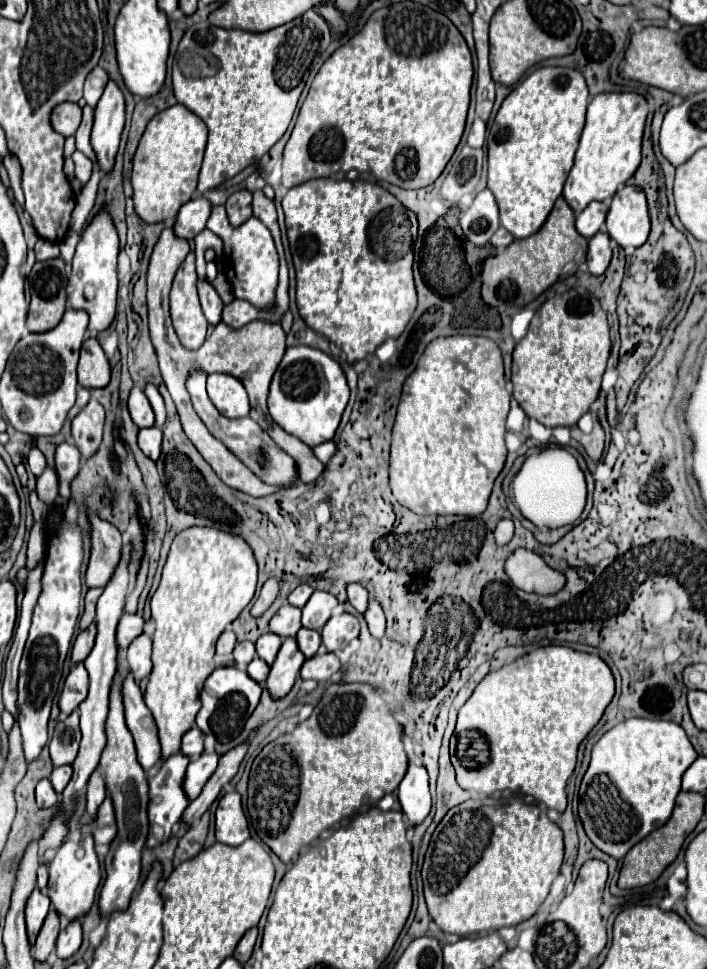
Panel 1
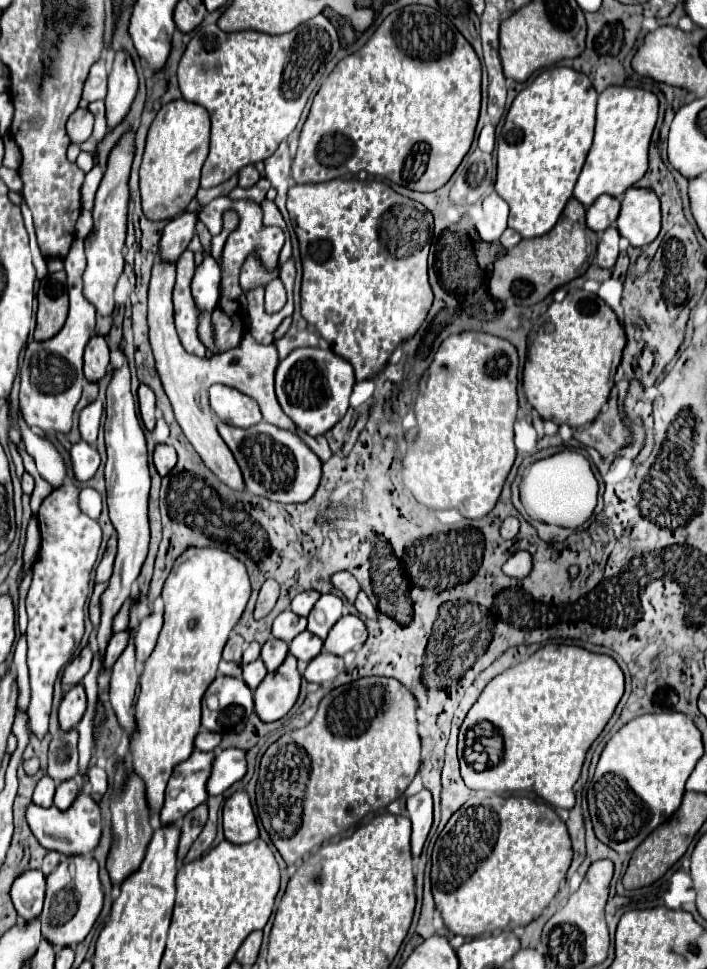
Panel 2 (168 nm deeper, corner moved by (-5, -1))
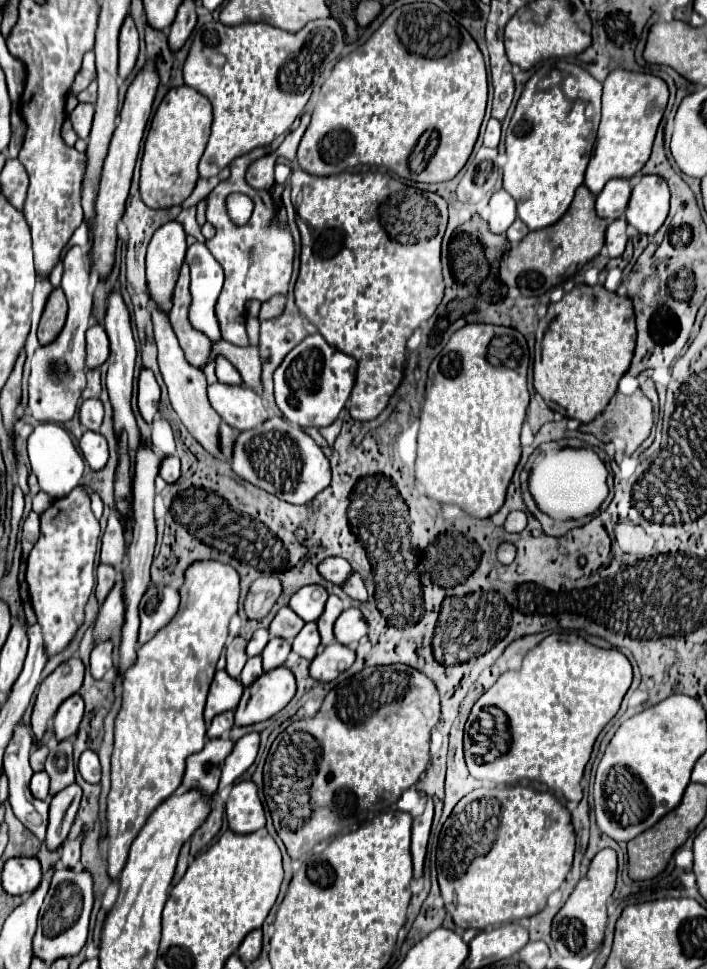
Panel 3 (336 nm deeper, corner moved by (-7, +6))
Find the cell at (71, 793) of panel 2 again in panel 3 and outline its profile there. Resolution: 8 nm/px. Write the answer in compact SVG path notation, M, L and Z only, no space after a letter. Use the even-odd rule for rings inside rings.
M77 783L59 791L51 799L49 825L47 825L47 837L45 837L45 843L47 843L49 849L61 847L63 839L67 837L67 833L69 833L73 821L75 821L79 801L81 801L81 787Z

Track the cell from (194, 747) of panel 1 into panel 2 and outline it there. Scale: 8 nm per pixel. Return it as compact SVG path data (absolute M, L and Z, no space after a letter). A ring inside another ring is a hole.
M201 728L195 738L195 748L201 752L211 752L219 746L219 742L221 742L221 734L213 734L213 732L207 732L205 728Z

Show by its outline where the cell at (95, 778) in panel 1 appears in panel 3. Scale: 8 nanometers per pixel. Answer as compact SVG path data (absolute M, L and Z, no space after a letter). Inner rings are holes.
M87 749L83 751L81 759L79 759L79 773L87 783L99 783L101 779L101 765L99 765L99 757L95 751Z

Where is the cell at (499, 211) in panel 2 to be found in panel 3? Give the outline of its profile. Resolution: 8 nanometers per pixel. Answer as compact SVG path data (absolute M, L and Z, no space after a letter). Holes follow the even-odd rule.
M505 189L493 193L493 197L489 201L489 209L491 209L489 229L493 233L505 233L511 227L511 223L517 219L515 199Z

